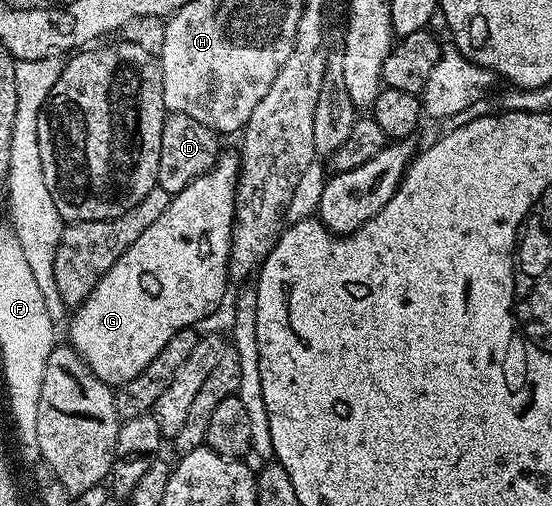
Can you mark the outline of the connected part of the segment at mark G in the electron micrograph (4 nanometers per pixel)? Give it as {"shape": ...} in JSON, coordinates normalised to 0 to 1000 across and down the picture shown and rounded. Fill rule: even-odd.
{"shape":[[[399,302],[395,316],[389,318],[388,332],[373,336],[362,352],[353,352],[344,360],[328,381],[315,385],[306,411],[299,411],[299,419],[292,419],[284,443],[277,443],[264,458],[255,458],[255,466],[248,466],[246,478],[234,482],[234,490],[219,506],[219,514],[212,514],[212,522],[205,522],[205,530],[197,530],[197,538],[190,538],[190,545],[183,545],[183,553],[172,563],[168,577],[158,591],[143,605],[134,607],[125,628],[125,642],[129,640],[125,680],[154,711],[159,727],[196,763],[214,767],[234,751],[241,751],[241,743],[255,737],[263,727],[263,719],[270,719],[270,711],[277,711],[277,704],[284,704],[284,696],[292,696],[292,688],[299,688],[299,680],[306,680],[306,672],[313,672],[313,664],[321,664],[321,656],[348,650],[355,642],[351,636],[364,634],[373,621],[386,619],[402,601],[404,587],[411,581],[411,565],[415,567],[411,524],[415,522],[415,498],[418,496],[418,453],[426,441],[426,374],[431,362],[431,302]]]}

